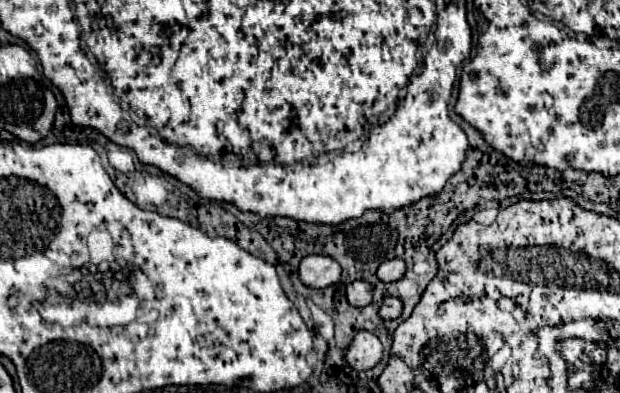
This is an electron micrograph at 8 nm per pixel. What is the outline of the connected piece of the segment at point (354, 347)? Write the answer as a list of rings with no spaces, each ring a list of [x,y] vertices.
[[[358,332],[346,350],[346,362],[354,370],[370,370],[382,360],[384,346],[372,332]]]

